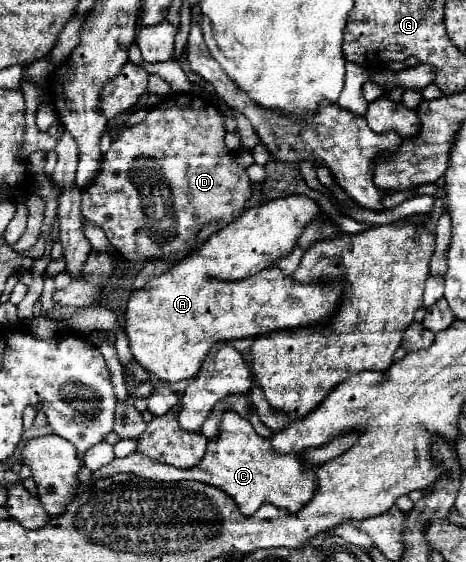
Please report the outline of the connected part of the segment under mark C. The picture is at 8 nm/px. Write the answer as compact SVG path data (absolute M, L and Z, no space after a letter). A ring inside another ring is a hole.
M232 410L222 414L220 432L208 440L208 452L202 462L192 470L172 470L172 480L196 480L216 486L230 494L240 512L246 516L256 512L264 502L296 512L312 498L316 490L314 470L306 470L304 464L300 464L300 460L292 454L276 454L270 440L258 436L252 424Z

